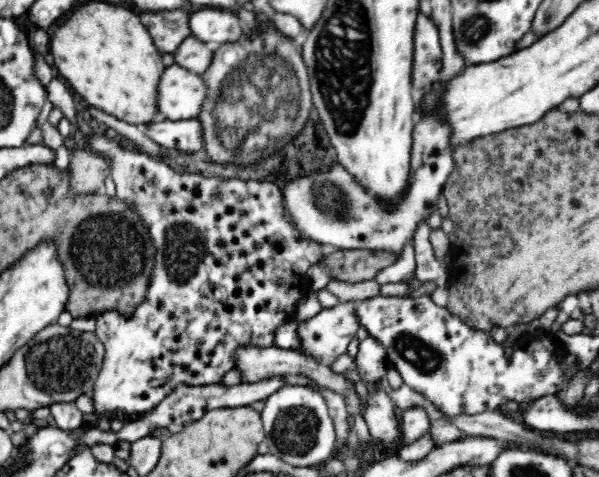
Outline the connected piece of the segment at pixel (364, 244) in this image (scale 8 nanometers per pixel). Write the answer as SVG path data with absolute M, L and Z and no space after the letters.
M433 96L422 102L423 115L416 121L412 134L408 194L398 208L381 210L379 202L363 190L340 163L322 174L310 174L290 179L282 186L282 197L302 236L320 244L330 244L342 250L389 250L401 252L422 218L438 210L438 195L443 192L446 178L454 170L453 153L448 147L451 129L432 115Z

